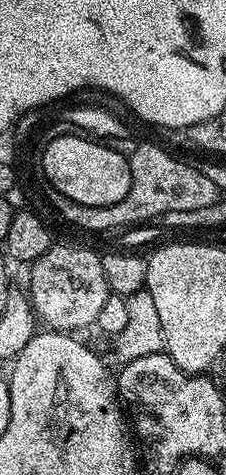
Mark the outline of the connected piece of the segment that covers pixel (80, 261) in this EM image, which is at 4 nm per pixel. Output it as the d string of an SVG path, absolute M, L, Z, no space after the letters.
M60 243L49 247L47 253L43 253L43 257L36 259L28 268L27 298L33 304L38 320L46 328L62 333L81 333L77 331L96 324L99 309L103 309L103 301L109 299L111 292L98 252Z

